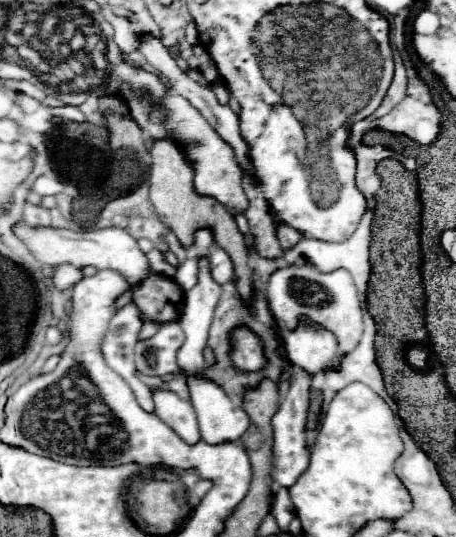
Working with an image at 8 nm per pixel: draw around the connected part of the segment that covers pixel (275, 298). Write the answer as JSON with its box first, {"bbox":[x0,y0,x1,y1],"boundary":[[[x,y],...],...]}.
{"bbox":[267,264,363,354],"boundary":[[[311,264],[289,266],[273,272],[267,286],[269,308],[285,330],[295,330],[299,316],[305,316],[313,324],[335,334],[343,354],[349,354],[357,348],[363,336],[363,308],[357,296],[357,288],[347,270],[335,270],[329,274],[317,272]]]}

